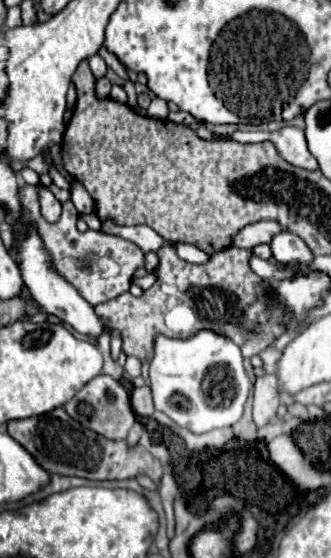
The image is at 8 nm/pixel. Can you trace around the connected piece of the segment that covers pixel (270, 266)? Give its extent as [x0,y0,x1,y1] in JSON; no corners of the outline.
[250,257,290,279]

